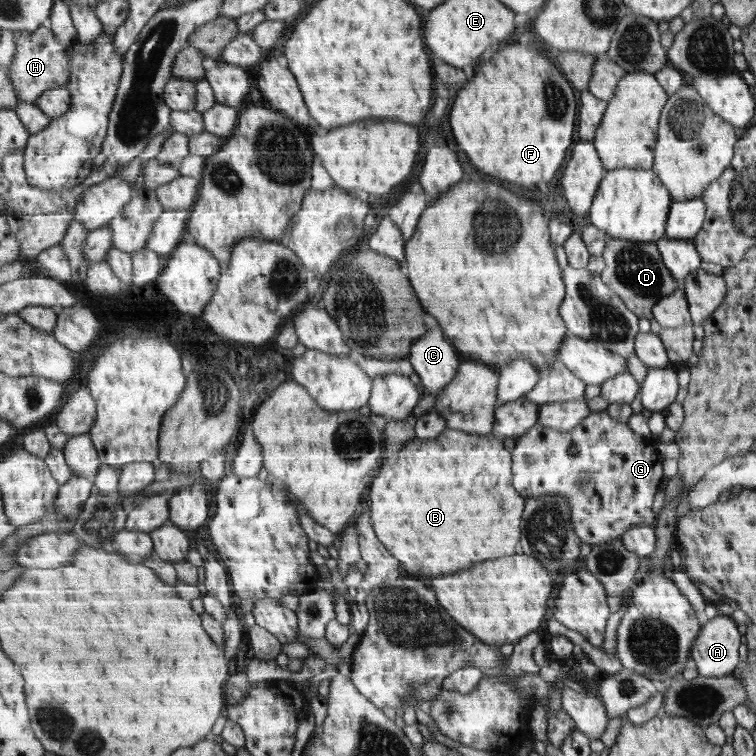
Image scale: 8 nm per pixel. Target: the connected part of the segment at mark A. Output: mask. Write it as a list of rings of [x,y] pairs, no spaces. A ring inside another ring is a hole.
[[[718,614],[709,620],[692,646],[692,658],[699,674],[707,678],[732,674],[741,662],[739,648],[743,639],[731,616]]]

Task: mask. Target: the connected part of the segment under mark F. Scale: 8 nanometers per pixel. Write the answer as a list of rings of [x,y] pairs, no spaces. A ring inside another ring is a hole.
[[[515,42],[493,54],[491,60],[485,60],[471,86],[467,86],[465,92],[459,92],[451,110],[451,124],[461,150],[469,152],[467,156],[471,164],[483,168],[481,172],[523,188],[535,188],[541,182],[551,182],[558,176],[559,168],[566,166],[567,152],[576,140],[577,98],[572,84],[561,76],[561,72],[557,74],[555,66],[545,58],[545,54]]]

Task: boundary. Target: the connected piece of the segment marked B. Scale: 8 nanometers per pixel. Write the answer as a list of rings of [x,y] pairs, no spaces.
[[[447,428],[436,439],[417,437],[410,440],[403,450],[385,457],[370,488],[376,536],[407,572],[431,578],[469,568],[471,564],[489,558],[524,554],[521,520],[527,499],[514,487],[513,468],[512,452],[503,446],[502,436],[497,434],[480,435]]]

